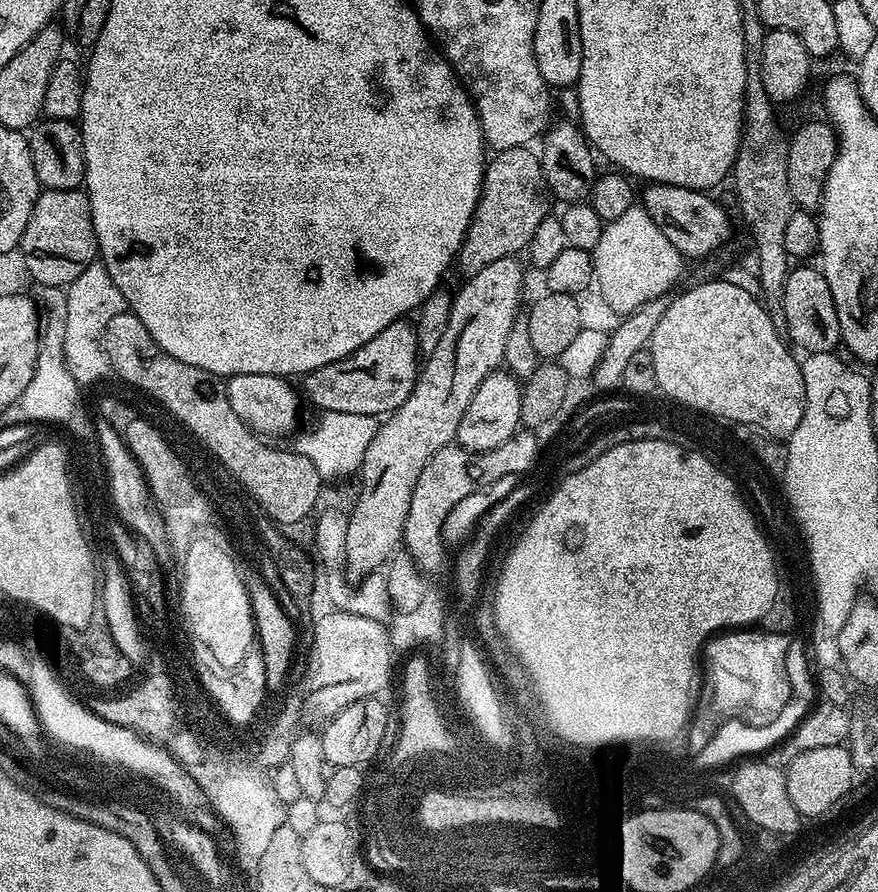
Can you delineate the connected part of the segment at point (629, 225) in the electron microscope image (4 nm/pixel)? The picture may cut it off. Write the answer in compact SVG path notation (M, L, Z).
M633 206L626 214L607 221L598 246L592 248L590 255L595 287L600 287L601 298L619 314L632 313L652 299L667 297L686 264L685 257L654 226L654 218L642 206Z

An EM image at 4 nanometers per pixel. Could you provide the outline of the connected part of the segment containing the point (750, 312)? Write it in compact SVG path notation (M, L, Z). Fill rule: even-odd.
M722 278L708 280L705 284L696 284L693 288L686 289L681 296L675 296L673 295L669 299L665 313L662 314L661 320L654 327L650 341L650 349L656 355L656 365L654 366L656 382L666 382L673 385L677 394L680 395L680 399L686 400L690 404L700 405L700 408L712 409L712 412L723 413L724 416L739 417L740 420L759 421L760 424L765 426L769 437L781 436L781 438L787 438L791 436L794 430L798 430L798 422L802 422L802 410L804 409L804 399L806 398L806 386L802 382L800 360L797 357L792 357L793 349L786 343L785 337L778 334L774 322L770 322L770 314L767 307L753 293L746 290L738 290L738 286L734 286Z

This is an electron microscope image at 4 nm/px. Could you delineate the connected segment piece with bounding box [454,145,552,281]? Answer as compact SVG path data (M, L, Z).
M511 147L495 153L485 167L481 196L456 259L454 268L458 270L459 279L468 280L490 262L527 249L539 223L550 214L550 202L552 198L540 157L531 147Z

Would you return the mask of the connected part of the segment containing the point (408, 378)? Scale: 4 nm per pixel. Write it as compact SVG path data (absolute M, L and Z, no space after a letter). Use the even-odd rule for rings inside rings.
M407 319L395 320L382 334L374 334L366 346L354 350L338 362L318 366L318 370L305 372L302 377L302 396L321 413L341 412L383 418L393 412L414 390L418 375L418 349L416 329Z

